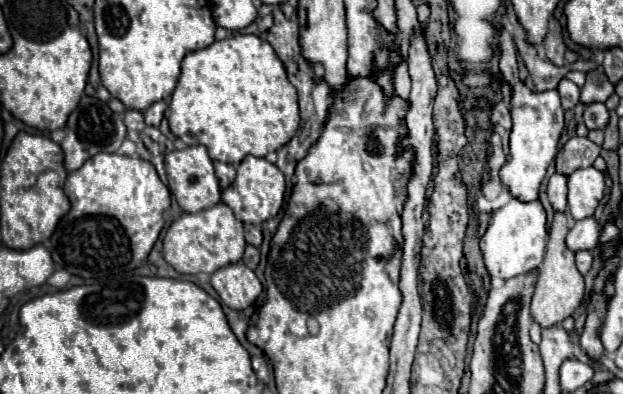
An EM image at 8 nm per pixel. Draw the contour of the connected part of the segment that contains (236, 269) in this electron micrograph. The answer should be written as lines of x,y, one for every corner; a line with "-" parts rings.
244,262
218,268
212,274
210,282
218,292
220,300
234,310
248,308
262,292
262,284
258,276

